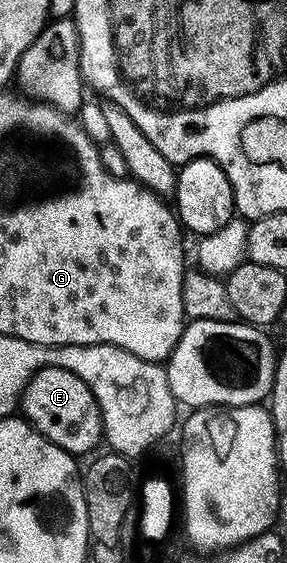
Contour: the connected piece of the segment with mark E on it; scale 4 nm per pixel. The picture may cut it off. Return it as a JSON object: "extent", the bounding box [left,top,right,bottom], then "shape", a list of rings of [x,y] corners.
{"extent":[19,365,104,454],"shape":[[[49,365],[47,369],[37,371],[24,388],[19,408],[24,409],[23,420],[33,425],[50,443],[62,447],[67,453],[91,454],[93,452],[91,449],[96,444],[101,444],[104,435],[104,417],[100,414],[100,408],[90,387],[86,387],[86,383],[82,383],[82,379],[74,375],[74,371],[66,371],[58,365]]]}

